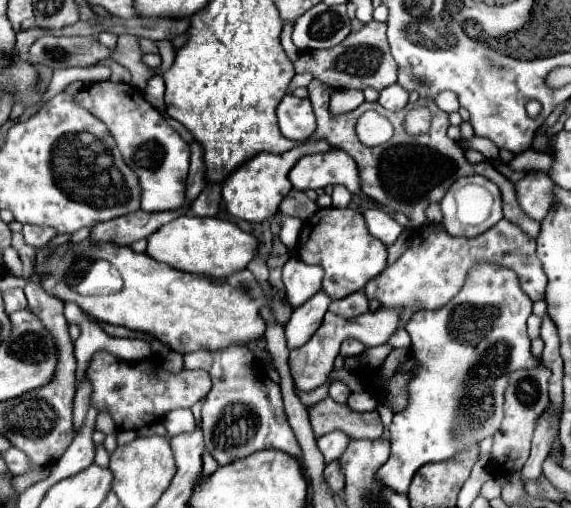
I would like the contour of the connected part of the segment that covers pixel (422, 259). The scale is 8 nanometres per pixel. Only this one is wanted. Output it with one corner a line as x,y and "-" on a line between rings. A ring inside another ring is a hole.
501,219
495,227
485,231
479,237
451,237
447,231
439,231
435,225
421,227
413,231
409,249
389,265
381,275
371,279
365,285
365,293
369,299
377,299
379,305
387,309
401,311
401,327
411,319
411,315
419,309
439,309
449,303
465,283
467,271
471,265
479,261
499,263
513,269
521,281
523,291
533,299
543,299
543,289
547,285
547,277
539,265
535,255
535,241
531,241
523,231

